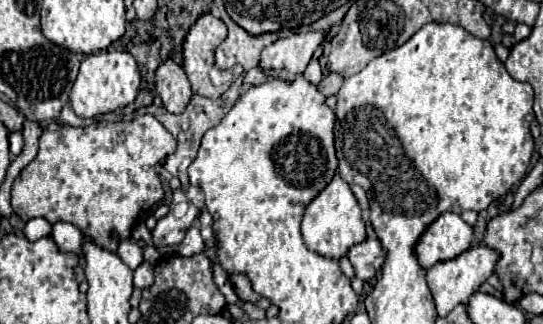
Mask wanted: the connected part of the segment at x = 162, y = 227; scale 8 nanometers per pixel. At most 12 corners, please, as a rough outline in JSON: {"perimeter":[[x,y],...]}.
{"perimeter":[[181,190],[151,230],[157,248],[179,244],[199,216]]}

